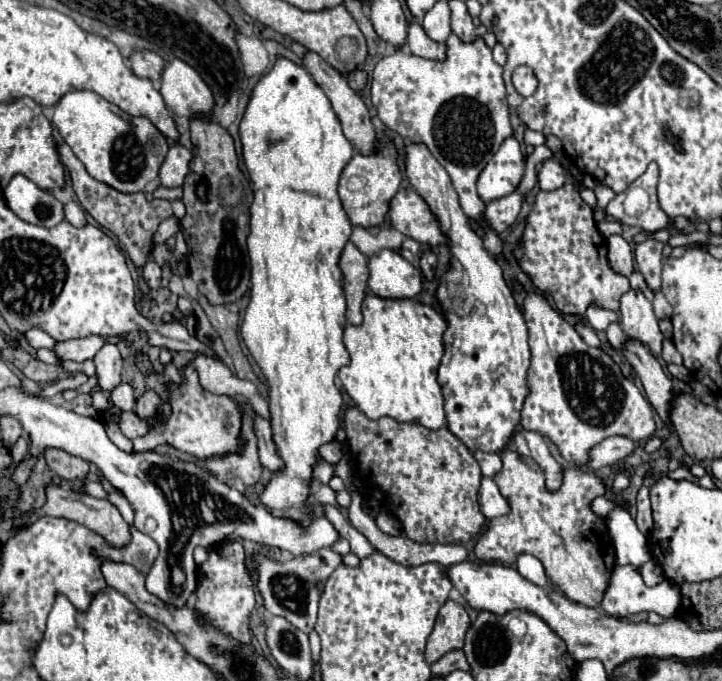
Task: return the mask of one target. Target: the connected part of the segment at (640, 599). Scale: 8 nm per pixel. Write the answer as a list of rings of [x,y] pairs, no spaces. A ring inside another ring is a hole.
[[[617,566],[613,570],[611,582],[609,582],[607,590],[605,590],[601,608],[607,614],[619,616],[619,618],[625,618],[625,616],[637,614],[637,612],[657,612],[663,618],[673,618],[677,614],[679,604],[681,604],[681,594],[679,594],[679,586],[677,584],[671,584],[669,580],[663,580],[661,584],[649,588],[649,586],[645,586],[645,582],[641,578],[639,568],[635,568],[635,566]]]

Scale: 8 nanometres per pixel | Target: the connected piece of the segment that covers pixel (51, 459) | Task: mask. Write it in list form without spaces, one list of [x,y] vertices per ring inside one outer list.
[[[49,448],[43,456],[47,460],[47,466],[63,480],[83,480],[89,474],[89,464],[65,450]]]

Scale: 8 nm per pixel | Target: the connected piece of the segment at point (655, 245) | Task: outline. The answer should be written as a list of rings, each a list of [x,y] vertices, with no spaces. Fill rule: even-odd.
[[[651,238],[637,244],[635,248],[635,262],[639,266],[639,272],[643,274],[647,286],[653,292],[661,288],[661,260],[663,260],[661,250],[663,250],[663,242]]]

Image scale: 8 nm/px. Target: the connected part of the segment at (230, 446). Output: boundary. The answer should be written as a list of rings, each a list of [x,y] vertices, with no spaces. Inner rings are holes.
[[[187,366],[183,372],[181,384],[167,384],[169,396],[161,398],[153,390],[147,390],[135,406],[137,416],[145,418],[149,422],[149,430],[143,438],[133,440],[135,452],[153,450],[159,444],[169,444],[181,452],[187,452],[199,460],[207,460],[213,456],[227,456],[227,454],[239,454],[243,450],[241,440],[241,408],[235,398],[231,396],[215,396],[209,390],[201,388],[199,376],[193,366]],[[161,402],[167,402],[171,406],[169,416],[159,414]]]

